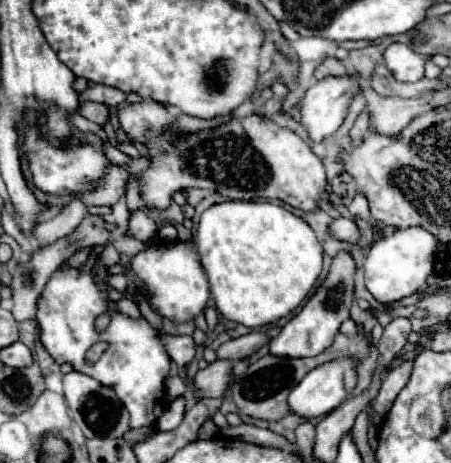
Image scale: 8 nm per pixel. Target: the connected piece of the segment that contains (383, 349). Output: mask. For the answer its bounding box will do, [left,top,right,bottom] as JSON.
[378,317,412,369]

